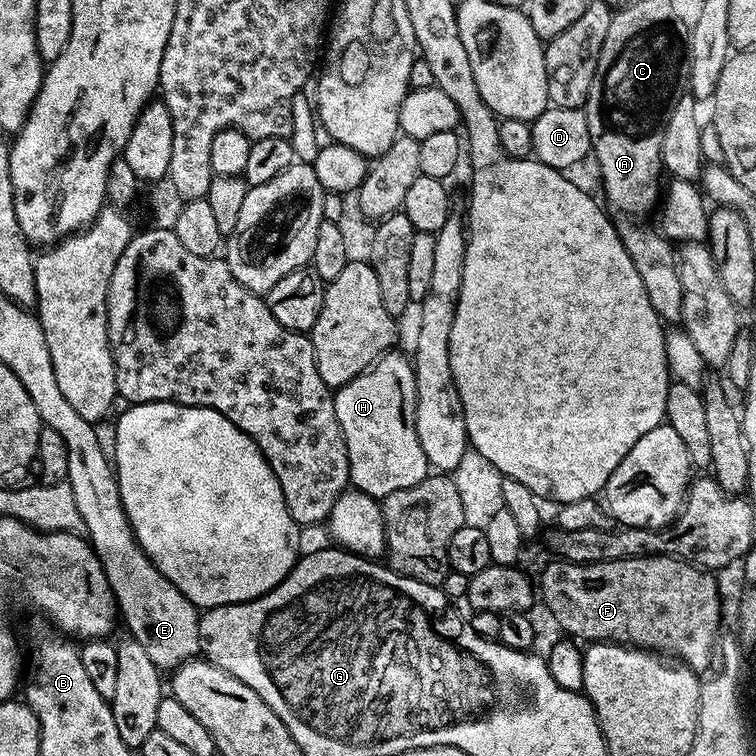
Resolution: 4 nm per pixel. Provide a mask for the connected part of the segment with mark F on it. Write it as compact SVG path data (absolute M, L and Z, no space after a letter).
M639 556L633 560L615 560L601 564L572 564L568 560L553 559L553 564L544 568L544 573L538 580L538 596L550 608L551 613L558 620L558 626L564 634L580 642L611 642L613 644L626 644L633 648L642 648L649 652L663 654L668 658L675 658L679 663L688 665L693 670L701 670L712 660L712 651L717 651L716 635L720 632L720 592L711 580L705 569L694 564L687 564L685 560L677 560L674 556Z

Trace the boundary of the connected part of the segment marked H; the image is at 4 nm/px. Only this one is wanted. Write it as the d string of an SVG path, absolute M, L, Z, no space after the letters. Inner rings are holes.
M396 351L385 352L366 371L335 389L334 392L334 414L338 418L338 426L346 442L348 478L351 487L355 491L377 498L394 494L394 490L406 490L406 486L414 486L430 475L430 465L422 450L422 442L418 442L416 383L412 361L405 353L403 356Z

